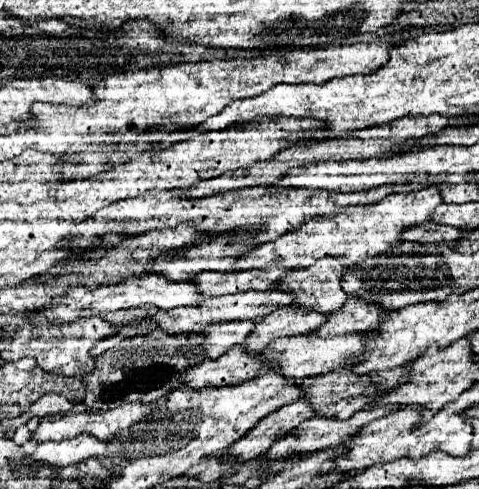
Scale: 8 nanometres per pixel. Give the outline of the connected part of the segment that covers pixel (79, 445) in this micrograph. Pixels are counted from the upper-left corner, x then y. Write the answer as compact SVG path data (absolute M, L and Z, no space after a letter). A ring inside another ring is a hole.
M79 434L73 440L39 444L31 456L25 456L25 462L39 462L39 464L63 468L91 456L99 458L105 452L107 452L107 442L101 442L89 434Z

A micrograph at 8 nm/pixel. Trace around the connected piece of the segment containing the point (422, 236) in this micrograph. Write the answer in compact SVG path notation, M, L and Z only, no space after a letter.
M425 222L425 226L409 226L409 230L401 232L401 240L419 242L419 244L439 244L445 242L449 246L463 234L463 230L453 226L439 226L435 222Z

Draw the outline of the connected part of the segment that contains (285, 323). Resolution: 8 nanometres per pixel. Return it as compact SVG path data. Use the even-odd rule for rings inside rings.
M283 306L265 316L255 330L245 340L245 350L259 352L261 346L267 346L273 338L281 336L293 336L293 334L309 334L317 330L325 322L325 314L319 314L315 310L301 310L299 306Z

